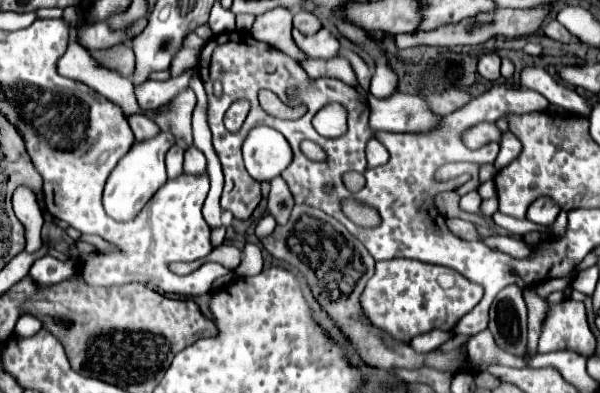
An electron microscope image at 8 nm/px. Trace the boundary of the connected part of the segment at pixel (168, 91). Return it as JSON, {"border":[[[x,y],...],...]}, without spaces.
{"border":[[[189,69],[187,73],[167,79],[167,81],[145,81],[141,85],[135,85],[135,97],[141,109],[157,109],[161,105],[165,105],[167,101],[171,101],[179,91],[187,89],[189,79],[191,79],[193,69]]]}

